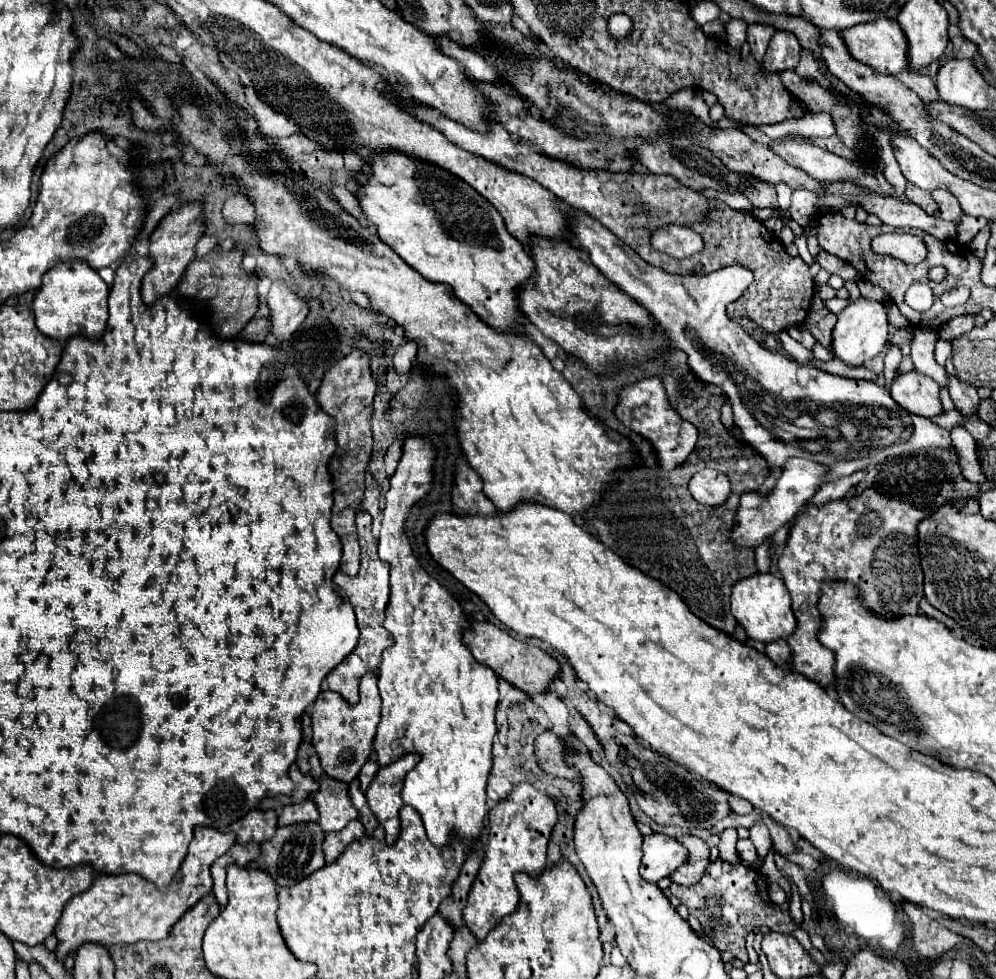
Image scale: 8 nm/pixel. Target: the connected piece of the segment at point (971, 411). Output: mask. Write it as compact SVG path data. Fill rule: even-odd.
M948 376L948 380L950 380L948 382L948 392L950 392L952 400L954 400L956 410L966 418L974 418L978 414L978 404L980 404L976 388L966 384L966 382L960 382L954 376Z

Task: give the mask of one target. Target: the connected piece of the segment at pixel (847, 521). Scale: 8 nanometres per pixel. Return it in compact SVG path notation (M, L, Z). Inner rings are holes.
M872 488L864 490L864 496L860 498L864 504L864 514L858 514L854 510L856 500L858 498L836 500L828 502L826 506L806 506L806 510L796 516L788 542L782 550L782 556L778 558L778 568L786 588L790 590L792 612L796 616L796 630L792 632L792 636L786 638L792 650L792 670L818 682L824 688L834 686L834 652L822 646L818 640L818 630L822 628L822 614L818 612L818 602L822 596L824 582L852 582L862 592L864 606L882 618L902 618L906 614L918 614L918 602L924 596L924 574L918 554L918 522L922 522L928 514L906 502L886 498Z

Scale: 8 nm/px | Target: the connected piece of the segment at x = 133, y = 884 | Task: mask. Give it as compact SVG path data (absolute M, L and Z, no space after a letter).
M198 826L194 828L194 838L190 842L188 856L184 858L176 878L166 890L158 890L152 882L138 874L96 874L90 890L74 896L62 912L62 918L56 926L58 938L58 958L70 954L70 950L80 948L84 942L96 942L104 946L112 944L134 944L138 940L162 940L170 934L170 928L180 920L180 916L192 908L200 898L210 894L212 862L226 854L228 848L236 842L236 834L222 834L216 828Z

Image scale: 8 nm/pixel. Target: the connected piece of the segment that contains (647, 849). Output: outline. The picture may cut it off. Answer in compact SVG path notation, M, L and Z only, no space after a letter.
M654 834L644 838L642 856L642 878L648 882L658 882L670 876L676 868L688 862L688 850L674 838L664 834Z

